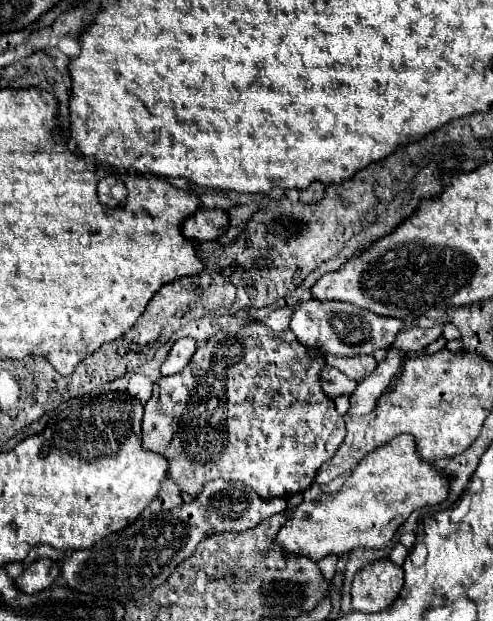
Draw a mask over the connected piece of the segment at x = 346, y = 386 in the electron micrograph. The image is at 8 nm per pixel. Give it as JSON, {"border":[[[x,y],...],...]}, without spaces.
{"border":[[[333,366],[323,368],[321,380],[323,380],[323,392],[327,392],[327,396],[331,396],[331,398],[337,398],[341,394],[351,394],[357,388],[355,380],[349,380],[347,376],[343,376]]]}

